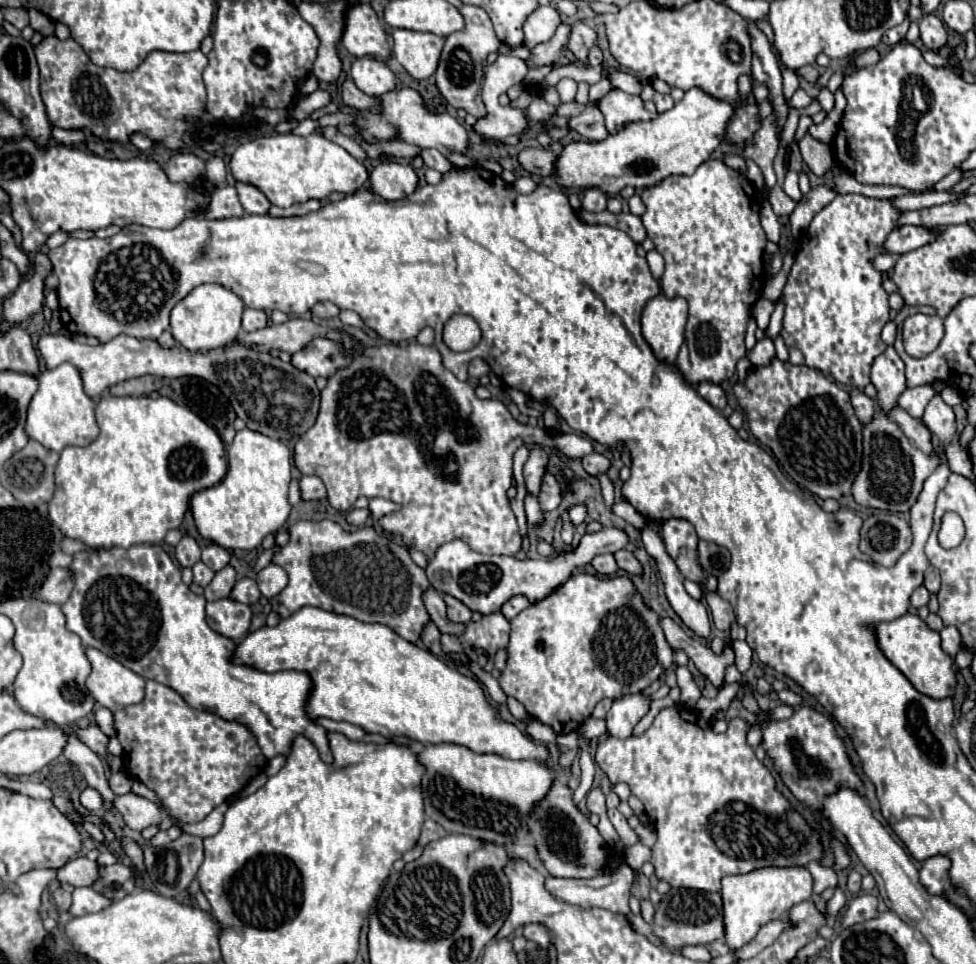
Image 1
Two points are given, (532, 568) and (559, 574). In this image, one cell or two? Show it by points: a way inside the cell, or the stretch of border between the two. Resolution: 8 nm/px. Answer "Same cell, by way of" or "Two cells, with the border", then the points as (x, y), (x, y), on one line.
Same cell, by way of (547, 570)

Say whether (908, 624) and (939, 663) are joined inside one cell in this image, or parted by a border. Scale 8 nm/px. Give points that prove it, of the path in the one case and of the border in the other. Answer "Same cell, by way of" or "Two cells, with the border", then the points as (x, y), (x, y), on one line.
Same cell, by way of (911, 632), (914, 640), (925, 657), (927, 669)

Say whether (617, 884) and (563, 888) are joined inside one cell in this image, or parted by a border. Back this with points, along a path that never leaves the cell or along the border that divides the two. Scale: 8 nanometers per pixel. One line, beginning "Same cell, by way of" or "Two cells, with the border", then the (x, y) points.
Same cell, by way of (599, 893)

